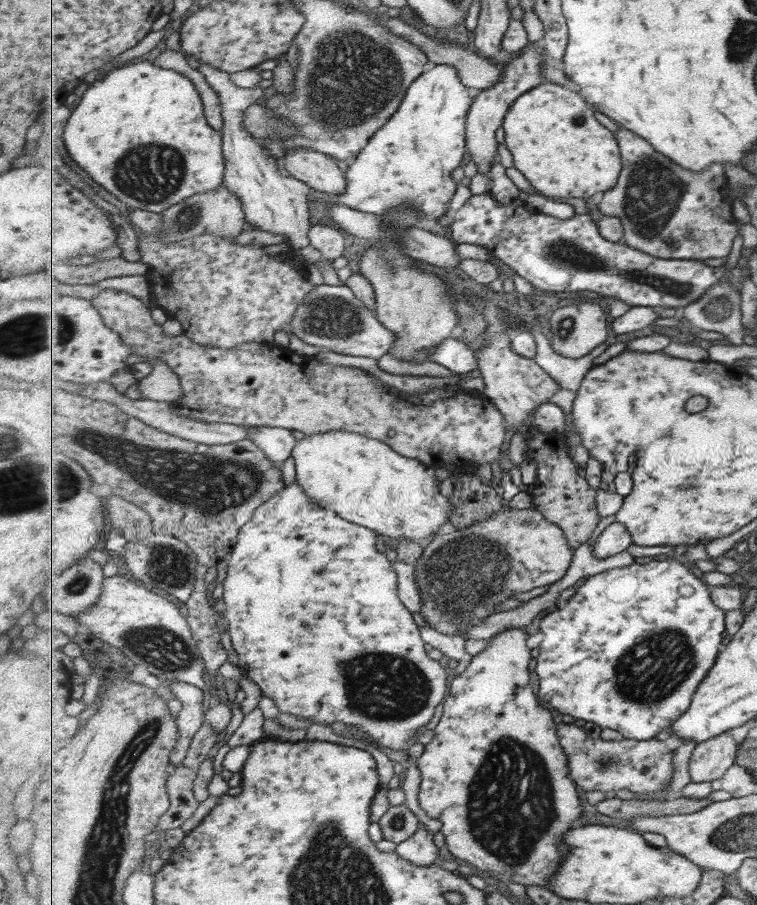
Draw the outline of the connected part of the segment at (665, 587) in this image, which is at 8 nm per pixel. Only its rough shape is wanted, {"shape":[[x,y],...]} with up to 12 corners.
{"shape":[[667,560],[589,577],[535,672],[557,713],[649,740],[692,707],[727,611]]}

